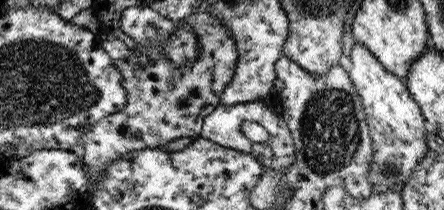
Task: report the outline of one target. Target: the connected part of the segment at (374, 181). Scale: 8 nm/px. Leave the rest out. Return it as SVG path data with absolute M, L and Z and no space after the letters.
M356 42L350 59L350 79L360 96L374 150L374 159L366 179L370 182L372 191L376 192L404 188L413 169L425 158L428 151L425 117L405 82L390 70L386 70L368 48Z

